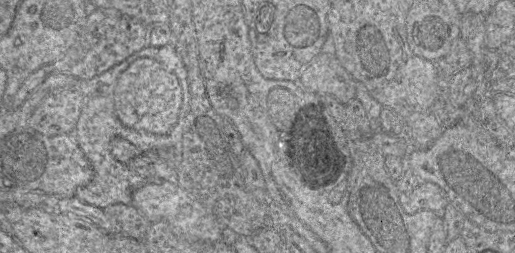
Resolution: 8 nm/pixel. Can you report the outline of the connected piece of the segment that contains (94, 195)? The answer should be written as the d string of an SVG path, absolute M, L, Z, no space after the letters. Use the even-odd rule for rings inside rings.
M131 55L125 61L110 68L104 73L92 79L82 79L78 83L78 89L83 94L84 105L71 136L77 142L86 158L89 160L94 176L85 186L78 188L74 197L99 208L106 208L112 204L131 204L135 190L143 186L151 179L144 179L130 169L128 164L115 159L111 152L111 142L116 138L128 140L141 153L166 152L178 145L186 130L186 117L181 118L181 110L178 123L166 135L151 134L142 130L135 130L124 126L118 119L114 110L114 88L120 74L135 60Z

